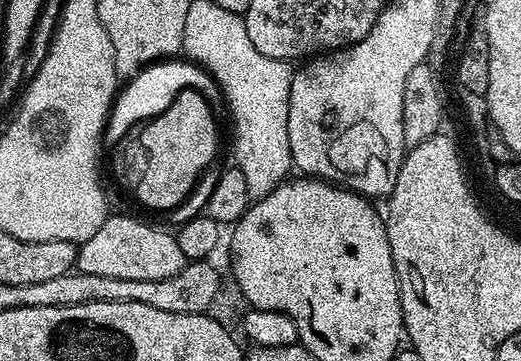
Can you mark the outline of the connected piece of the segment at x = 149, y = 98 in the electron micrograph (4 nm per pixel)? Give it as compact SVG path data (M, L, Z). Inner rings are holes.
M182 59L154 62L153 65L139 70L123 86L123 89L117 94L112 103L110 116L107 118L107 126L103 129L103 144L107 148L109 146L114 146L113 148L115 148L130 128L164 112L175 98L181 96L185 91L190 90L197 93L207 104L213 106L216 111L225 108L226 104L225 98L222 96L222 90L215 83L213 77L205 69L199 68L193 62L178 60Z

